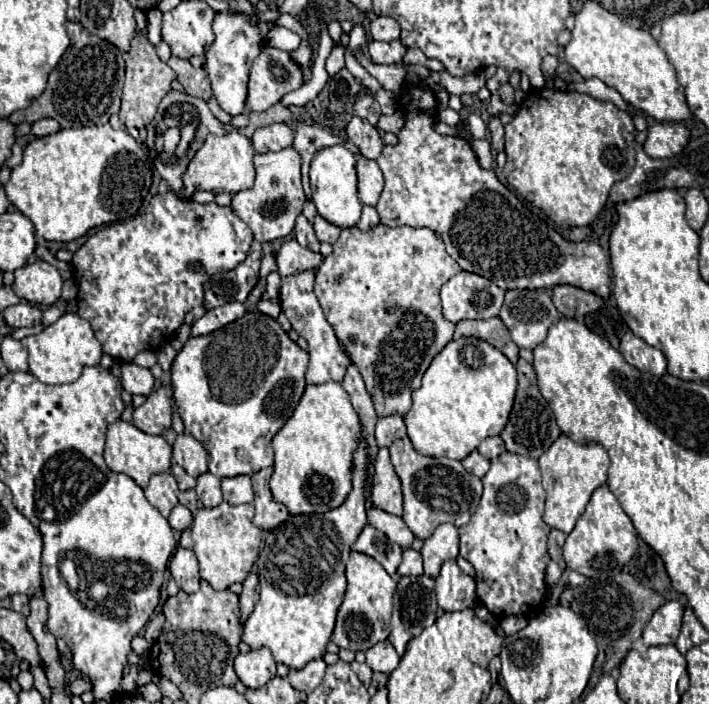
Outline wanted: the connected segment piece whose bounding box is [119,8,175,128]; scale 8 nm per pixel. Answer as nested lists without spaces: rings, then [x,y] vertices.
[[[135,8],[135,22],[137,22],[137,30],[135,30],[135,38],[131,40],[131,48],[123,54],[125,58],[125,84],[123,84],[123,98],[121,98],[121,110],[119,110],[119,120],[131,128],[143,128],[149,126],[149,122],[153,120],[159,102],[163,100],[163,96],[171,90],[171,82],[175,80],[173,70],[159,60],[159,56],[155,54],[153,44],[147,40],[145,30],[147,30],[147,20],[145,20],[145,12],[141,12],[139,8]]]

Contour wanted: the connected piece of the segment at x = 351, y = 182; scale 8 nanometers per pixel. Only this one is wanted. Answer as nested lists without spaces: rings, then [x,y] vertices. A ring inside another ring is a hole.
[[[335,144],[329,148],[323,148],[315,154],[315,158],[311,160],[311,200],[317,206],[317,212],[329,220],[335,226],[341,228],[351,228],[357,224],[359,216],[361,216],[361,202],[357,198],[357,172],[355,172],[355,154],[351,150],[347,150],[343,144]]]

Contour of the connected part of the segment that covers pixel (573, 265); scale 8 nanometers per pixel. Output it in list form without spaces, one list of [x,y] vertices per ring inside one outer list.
[[[413,84],[405,88],[405,96],[399,98],[401,112],[405,110],[405,124],[397,132],[399,142],[383,148],[377,164],[385,178],[383,194],[377,202],[381,224],[389,228],[411,226],[411,228],[433,228],[445,244],[449,256],[465,272],[473,272],[493,280],[503,290],[511,288],[553,288],[559,284],[571,284],[609,298],[611,292],[611,268],[608,253],[595,240],[571,242],[565,240],[551,224],[537,224],[533,212],[497,178],[495,170],[481,168],[471,144],[465,138],[447,138],[435,132],[437,122],[437,98],[427,86]]]

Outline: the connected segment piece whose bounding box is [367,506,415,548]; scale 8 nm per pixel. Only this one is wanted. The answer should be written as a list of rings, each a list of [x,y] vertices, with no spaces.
[[[375,506],[367,508],[367,524],[371,524],[377,530],[381,530],[389,540],[397,542],[401,548],[411,546],[411,542],[415,538],[413,532],[405,526],[405,522],[399,516],[387,514],[385,510],[375,508]]]

